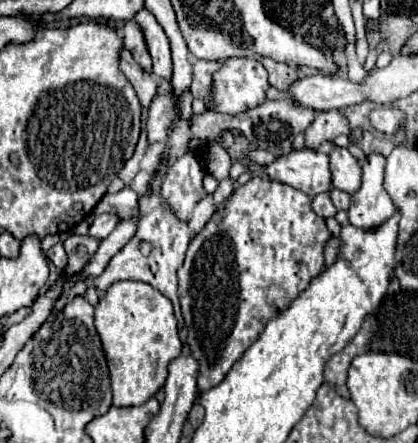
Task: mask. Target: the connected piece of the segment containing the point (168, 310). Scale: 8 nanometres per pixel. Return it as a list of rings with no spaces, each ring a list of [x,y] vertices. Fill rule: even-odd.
[[[124,281],[114,283],[104,291],[96,305],[94,325],[102,339],[106,353],[114,405],[132,407],[146,403],[164,387],[168,363],[180,355],[182,343],[178,339],[178,319],[172,301],[148,283]]]

